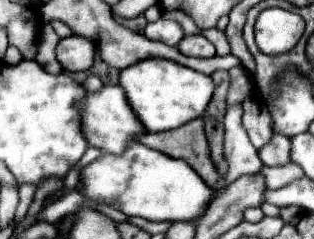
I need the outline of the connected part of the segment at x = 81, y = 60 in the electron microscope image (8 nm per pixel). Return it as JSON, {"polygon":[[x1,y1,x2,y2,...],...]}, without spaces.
{"polygon":[[68,36,62,38,56,46,56,60,60,62,62,70,66,72,78,72,78,70,88,70,94,60,94,42,82,36]]}

